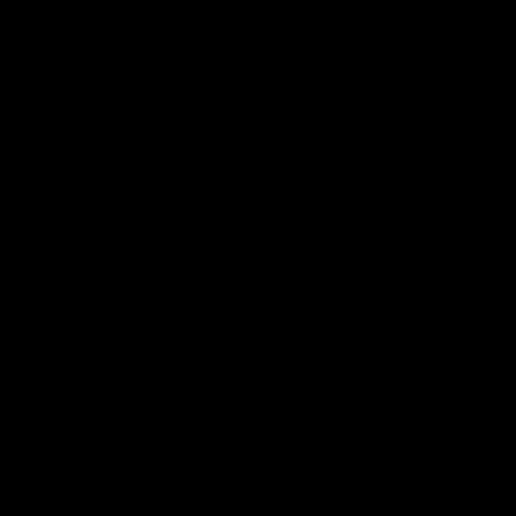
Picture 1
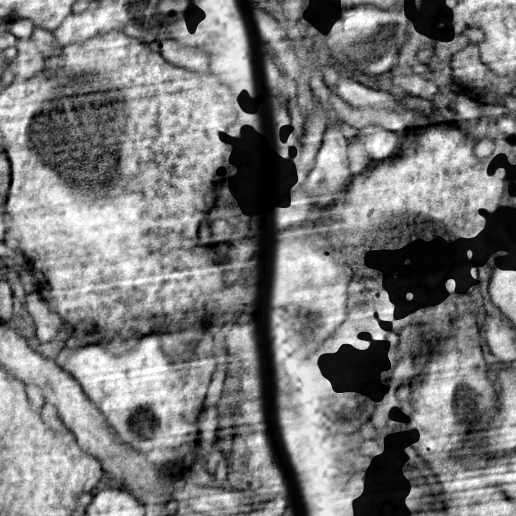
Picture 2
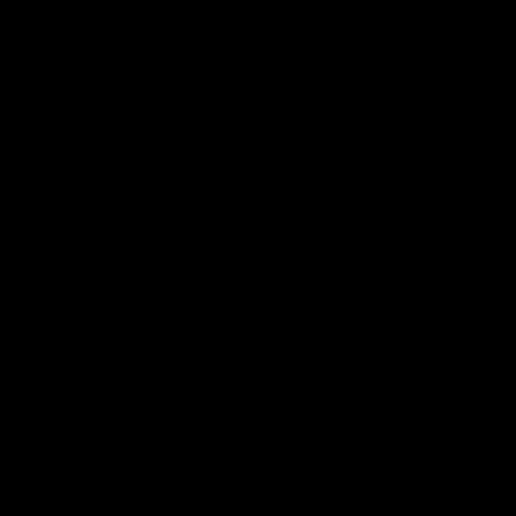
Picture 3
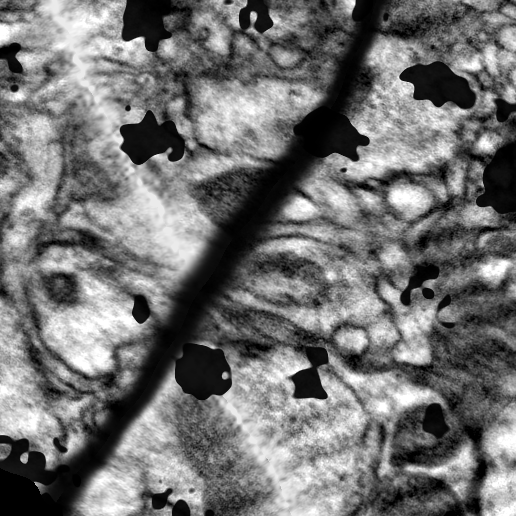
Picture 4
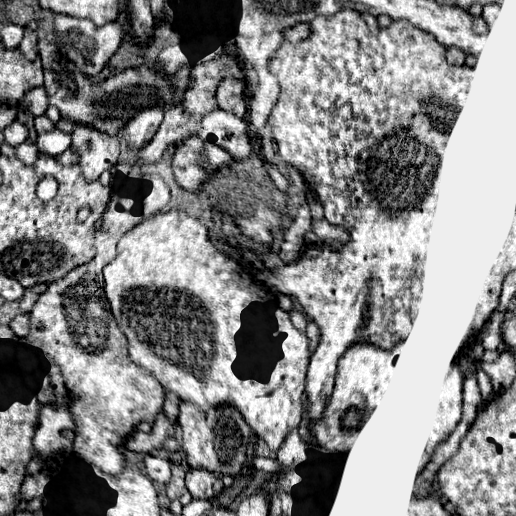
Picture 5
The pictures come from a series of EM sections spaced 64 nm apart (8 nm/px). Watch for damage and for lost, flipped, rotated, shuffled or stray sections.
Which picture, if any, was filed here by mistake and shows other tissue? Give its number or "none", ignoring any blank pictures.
none

